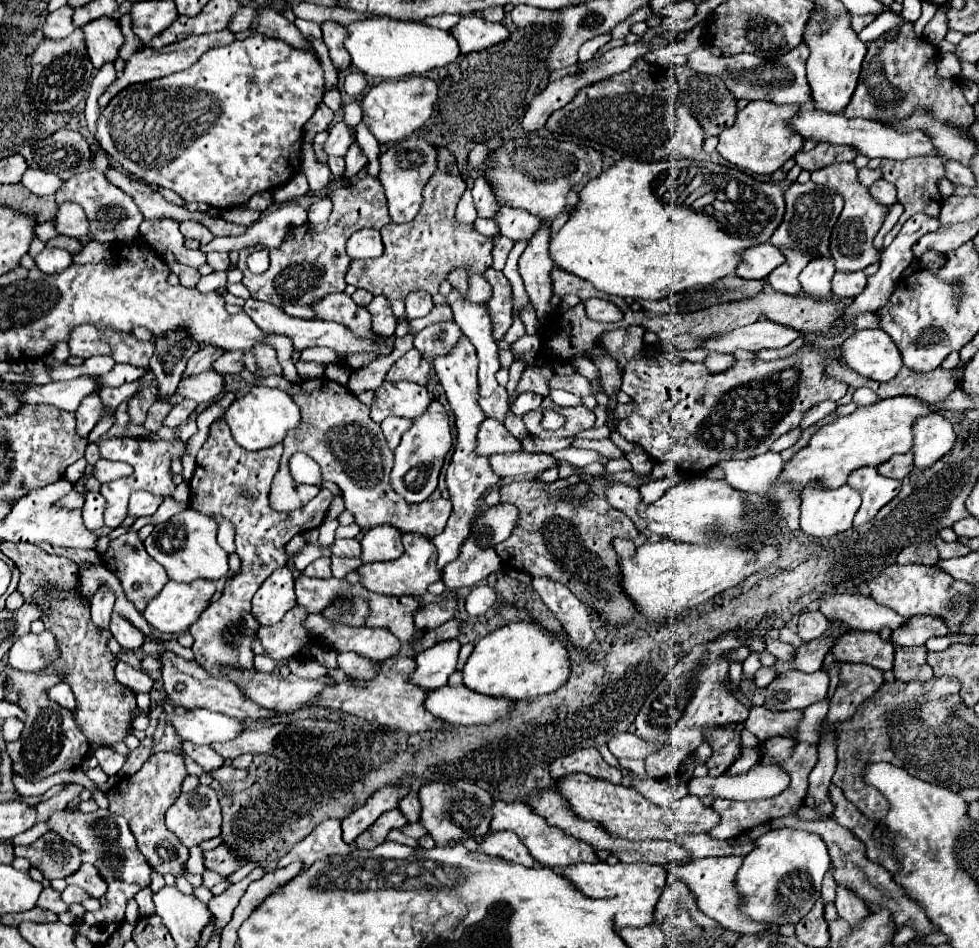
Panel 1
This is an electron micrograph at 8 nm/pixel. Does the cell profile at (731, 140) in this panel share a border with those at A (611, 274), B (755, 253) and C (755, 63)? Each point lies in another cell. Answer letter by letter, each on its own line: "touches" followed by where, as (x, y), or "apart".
A: touches (742, 171)
B: apart
C: touches (775, 103)

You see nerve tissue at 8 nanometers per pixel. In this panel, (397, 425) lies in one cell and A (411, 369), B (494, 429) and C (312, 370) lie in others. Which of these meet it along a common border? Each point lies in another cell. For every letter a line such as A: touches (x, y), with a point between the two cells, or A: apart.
A: apart
B: apart
C: apart

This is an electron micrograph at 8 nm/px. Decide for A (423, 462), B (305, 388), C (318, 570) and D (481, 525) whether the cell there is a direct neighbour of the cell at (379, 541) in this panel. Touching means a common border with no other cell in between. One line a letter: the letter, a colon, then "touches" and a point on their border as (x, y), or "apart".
A: apart
B: touches (382, 524)
C: apart
D: apart

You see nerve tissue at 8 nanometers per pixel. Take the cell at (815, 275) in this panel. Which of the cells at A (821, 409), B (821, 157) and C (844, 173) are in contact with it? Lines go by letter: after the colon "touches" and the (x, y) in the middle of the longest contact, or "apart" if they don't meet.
A: apart
B: apart
C: touches (833, 260)

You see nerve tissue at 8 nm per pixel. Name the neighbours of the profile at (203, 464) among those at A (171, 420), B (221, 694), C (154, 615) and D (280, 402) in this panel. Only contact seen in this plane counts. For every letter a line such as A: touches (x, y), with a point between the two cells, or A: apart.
A: apart
B: touches (206, 669)
C: touches (199, 615)
D: touches (242, 446)

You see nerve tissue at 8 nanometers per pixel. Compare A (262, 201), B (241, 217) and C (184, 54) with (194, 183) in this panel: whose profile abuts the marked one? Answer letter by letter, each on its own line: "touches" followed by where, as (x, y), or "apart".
A: touches (255, 193)
B: touches (232, 207)
C: touches (167, 74)

